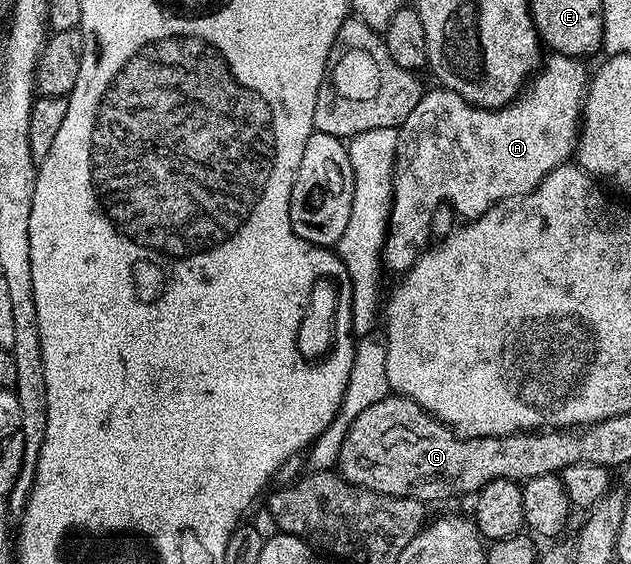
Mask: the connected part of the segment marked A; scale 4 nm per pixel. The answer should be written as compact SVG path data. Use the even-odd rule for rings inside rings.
M557 52L549 57L519 96L501 109L479 109L453 91L434 87L409 111L398 128L391 210L381 258L395 275L411 269L419 254L432 244L431 212L442 201L452 205L463 219L474 219L500 203L526 197L549 171L572 160L589 69L578 57Z

